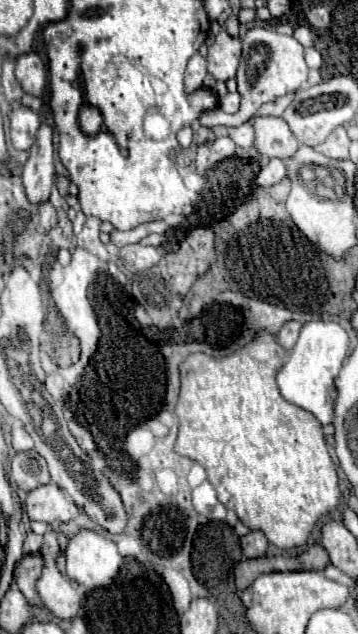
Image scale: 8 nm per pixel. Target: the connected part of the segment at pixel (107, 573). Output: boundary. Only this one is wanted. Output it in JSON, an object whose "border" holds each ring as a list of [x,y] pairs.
{"border":[[[79,529],[67,543],[67,575],[87,589],[109,585],[121,565],[117,545],[99,531]]]}

